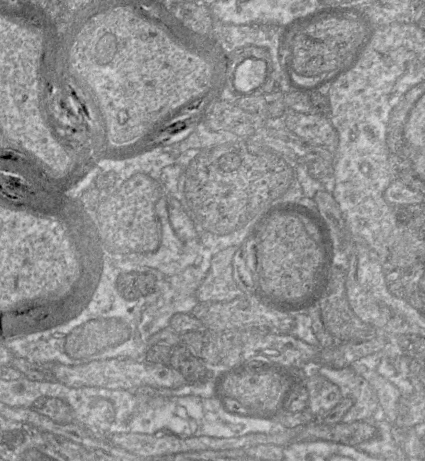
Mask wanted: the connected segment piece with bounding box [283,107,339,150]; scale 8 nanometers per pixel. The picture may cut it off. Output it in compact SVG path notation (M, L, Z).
M288 110L283 116L283 125L303 140L313 145L335 148L339 136L327 115L320 113L304 114Z

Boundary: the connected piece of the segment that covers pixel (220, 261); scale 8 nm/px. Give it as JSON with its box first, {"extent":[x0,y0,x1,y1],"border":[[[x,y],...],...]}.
{"extent":[196,246,245,303],"border":[[[231,246],[212,258],[209,271],[196,291],[199,303],[229,302],[245,295],[233,277],[233,257],[236,251]]]}

